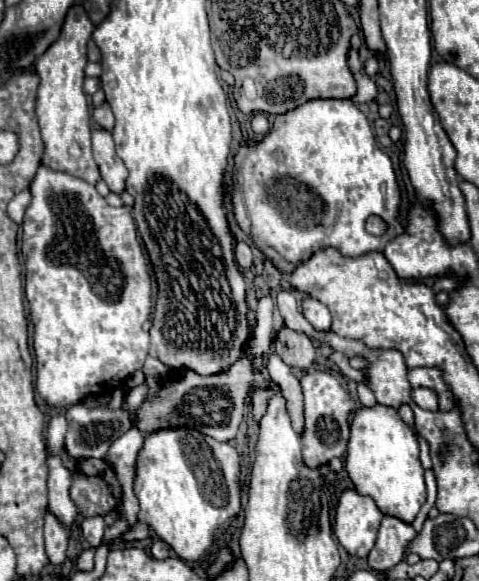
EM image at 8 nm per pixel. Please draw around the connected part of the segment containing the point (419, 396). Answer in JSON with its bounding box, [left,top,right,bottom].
[412,389,436,411]

